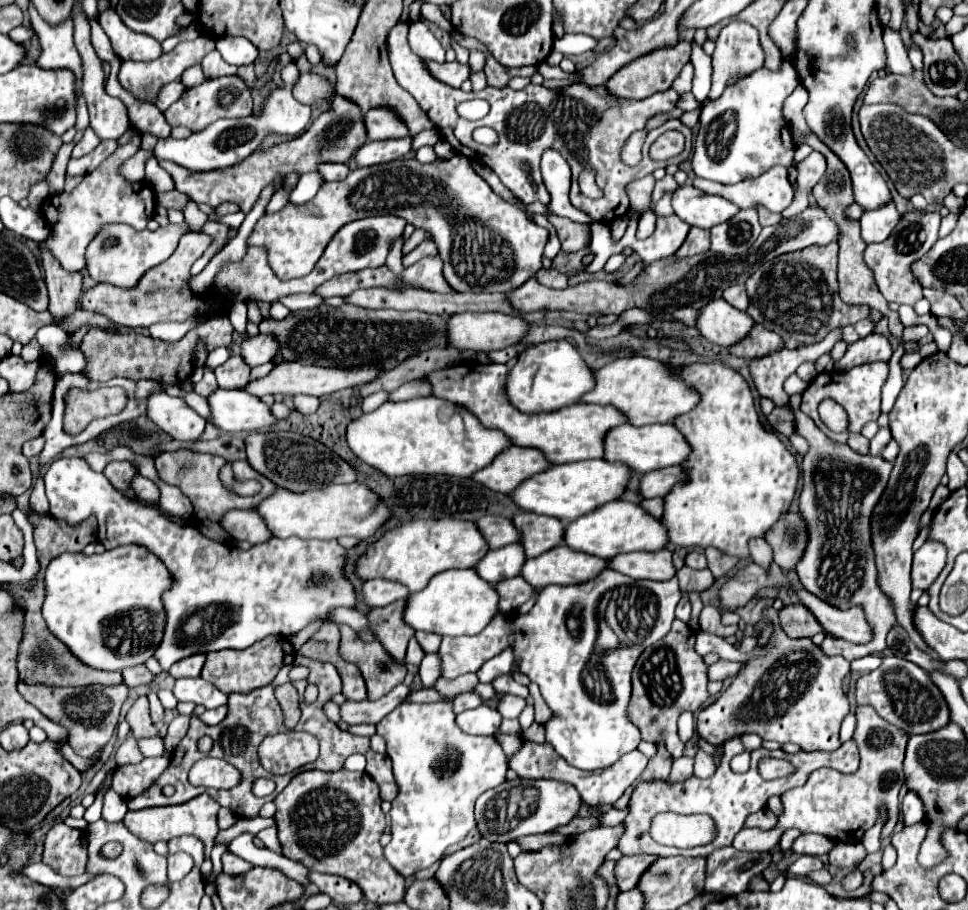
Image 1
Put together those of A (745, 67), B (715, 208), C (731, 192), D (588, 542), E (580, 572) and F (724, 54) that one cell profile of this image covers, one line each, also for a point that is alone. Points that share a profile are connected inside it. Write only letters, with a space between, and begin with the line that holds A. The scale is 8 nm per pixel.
A F
B
C
D
E

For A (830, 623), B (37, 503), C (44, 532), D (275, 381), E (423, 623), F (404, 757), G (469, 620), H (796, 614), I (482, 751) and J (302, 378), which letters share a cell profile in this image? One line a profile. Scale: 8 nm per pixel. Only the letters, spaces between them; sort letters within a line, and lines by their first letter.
A
B
C
D J
E G
F I
H

